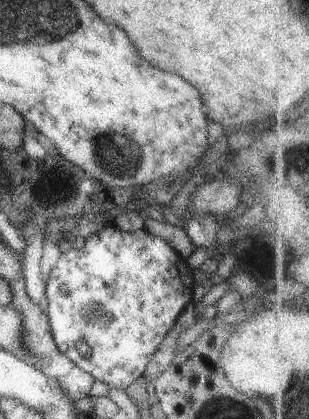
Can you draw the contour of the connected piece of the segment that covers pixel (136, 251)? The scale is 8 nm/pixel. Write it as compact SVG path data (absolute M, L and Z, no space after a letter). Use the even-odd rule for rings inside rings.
M111 225L97 230L93 236L85 238L57 258L46 280L44 294L47 305L43 311L59 353L95 381L125 389L143 375L149 358L173 326L179 312L192 301L195 283L186 260L161 238L149 235L143 228L135 232L122 232ZM77 340L85 340L89 356L79 354Z

